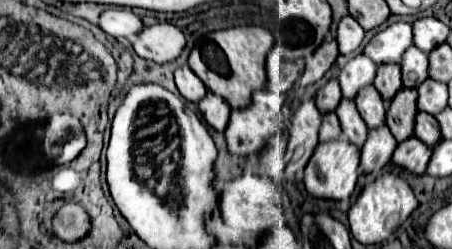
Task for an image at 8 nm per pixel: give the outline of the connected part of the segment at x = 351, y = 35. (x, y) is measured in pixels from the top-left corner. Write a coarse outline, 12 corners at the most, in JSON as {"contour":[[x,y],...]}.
{"contour":[[351,16],[341,18],[337,44],[341,54],[355,52],[365,30]]}

